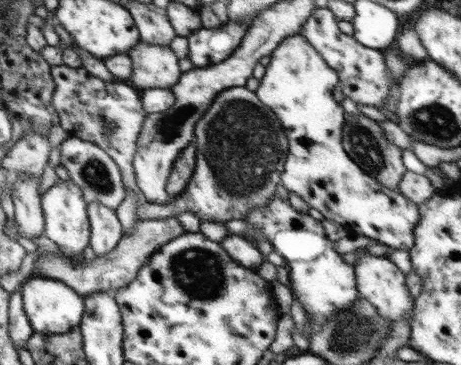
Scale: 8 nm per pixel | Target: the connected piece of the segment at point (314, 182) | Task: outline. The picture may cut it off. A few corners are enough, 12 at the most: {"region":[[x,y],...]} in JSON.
{"region":[[300,37],[256,92],[289,144],[281,186],[408,251],[416,205],[346,155],[337,76]]}

